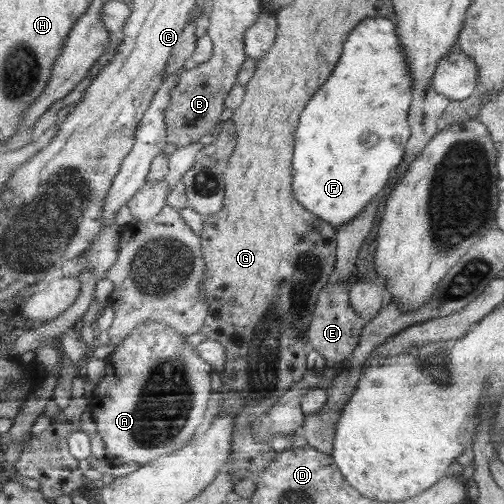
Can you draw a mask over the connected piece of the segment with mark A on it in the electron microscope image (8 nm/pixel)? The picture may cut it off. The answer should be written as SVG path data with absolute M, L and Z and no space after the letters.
M148 321L132 332L107 362L106 378L98 385L96 398L91 405L94 422L107 446L107 463L122 466L133 462L144 467L189 446L198 428L203 428L202 418L210 398L212 368L194 352L194 346L186 341L186 335L166 323Z

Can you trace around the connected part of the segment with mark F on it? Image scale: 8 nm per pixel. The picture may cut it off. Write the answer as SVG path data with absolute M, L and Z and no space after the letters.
M364 18L362 24L350 32L332 76L314 93L301 112L291 164L294 198L335 230L371 204L372 198L389 182L390 170L403 159L405 144L411 135L408 117L414 97L414 78L407 67L406 52L399 44L395 24L386 18Z

